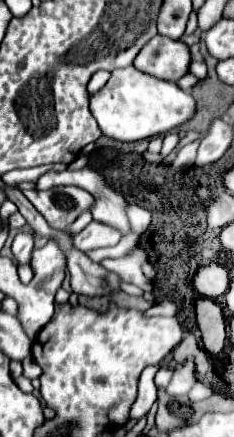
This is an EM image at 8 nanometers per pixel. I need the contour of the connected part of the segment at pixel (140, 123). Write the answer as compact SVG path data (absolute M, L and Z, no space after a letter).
M134 66L114 70L106 86L96 94L90 94L90 112L96 118L100 132L120 142L134 142L164 134L190 120L194 110L194 98L180 90L174 82L144 74Z

